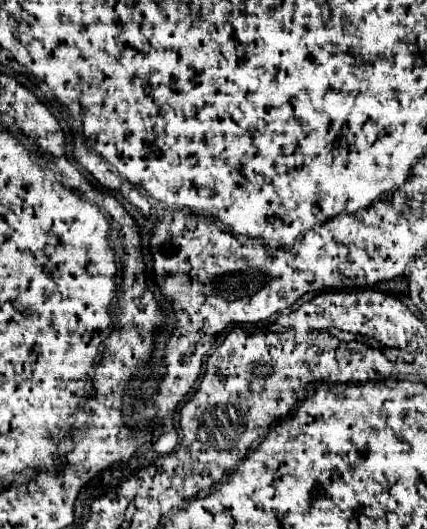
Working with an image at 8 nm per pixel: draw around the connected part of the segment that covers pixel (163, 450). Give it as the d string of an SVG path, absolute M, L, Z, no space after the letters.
M170 423L166 429L162 429L162 431L160 431L160 437L158 437L156 445L154 445L154 451L156 451L156 453L160 453L160 455L168 455L168 453L172 453L172 451L174 451L176 441L178 441L178 435L176 435L176 431L174 431L172 423Z

